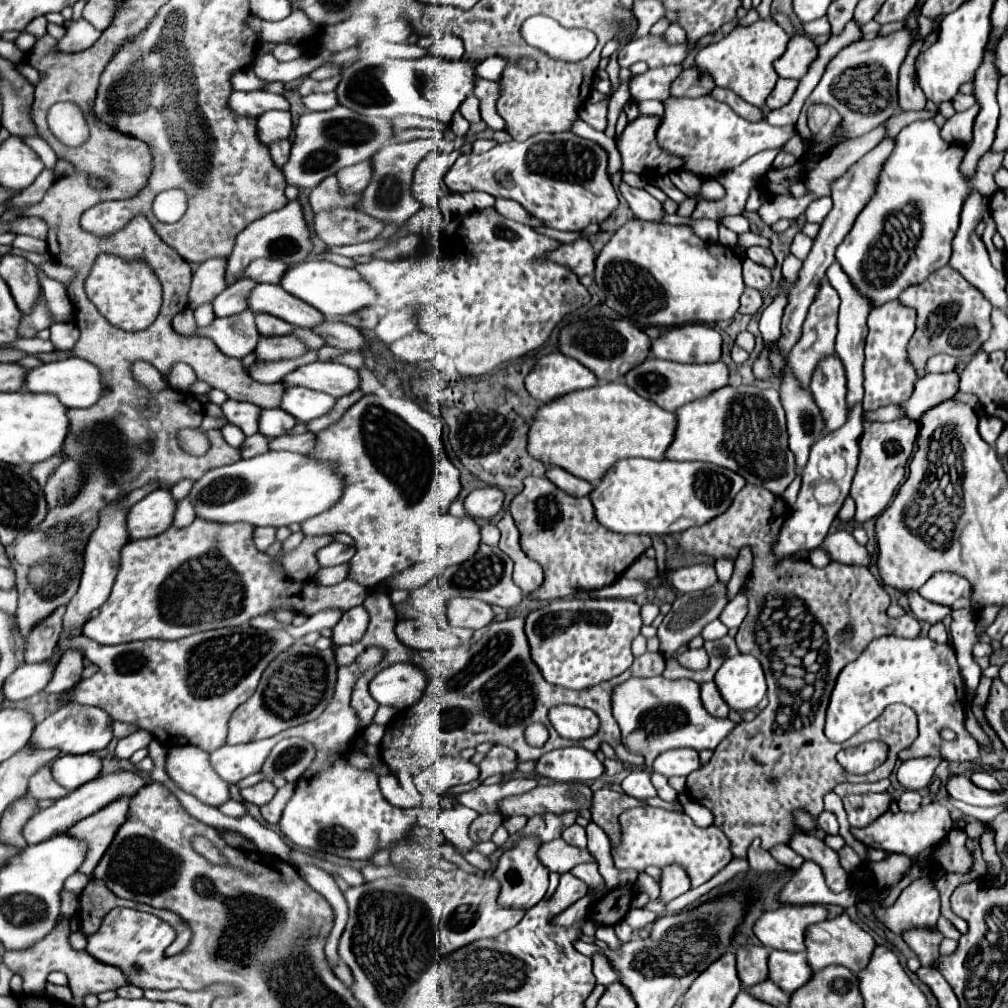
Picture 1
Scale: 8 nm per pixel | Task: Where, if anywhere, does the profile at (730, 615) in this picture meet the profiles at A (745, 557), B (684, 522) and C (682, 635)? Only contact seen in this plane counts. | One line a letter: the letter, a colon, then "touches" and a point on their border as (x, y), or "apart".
A: touches (737, 593)
B: apart
C: touches (723, 609)

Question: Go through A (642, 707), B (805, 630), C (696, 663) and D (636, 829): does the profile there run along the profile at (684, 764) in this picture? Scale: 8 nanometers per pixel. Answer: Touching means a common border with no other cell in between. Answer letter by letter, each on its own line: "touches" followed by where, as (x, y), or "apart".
A: touches (671, 749)
B: touches (694, 770)
C: apart
D: apart

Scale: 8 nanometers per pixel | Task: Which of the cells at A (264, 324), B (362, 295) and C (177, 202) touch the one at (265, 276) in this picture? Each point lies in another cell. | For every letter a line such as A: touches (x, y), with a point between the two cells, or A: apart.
A: apart
B: touches (283, 274)
C: apart

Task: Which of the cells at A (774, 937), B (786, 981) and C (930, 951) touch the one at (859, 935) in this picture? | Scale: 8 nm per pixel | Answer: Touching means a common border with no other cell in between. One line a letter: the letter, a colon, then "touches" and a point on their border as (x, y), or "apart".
A: touches (805, 931)
B: touches (807, 962)
C: apart

